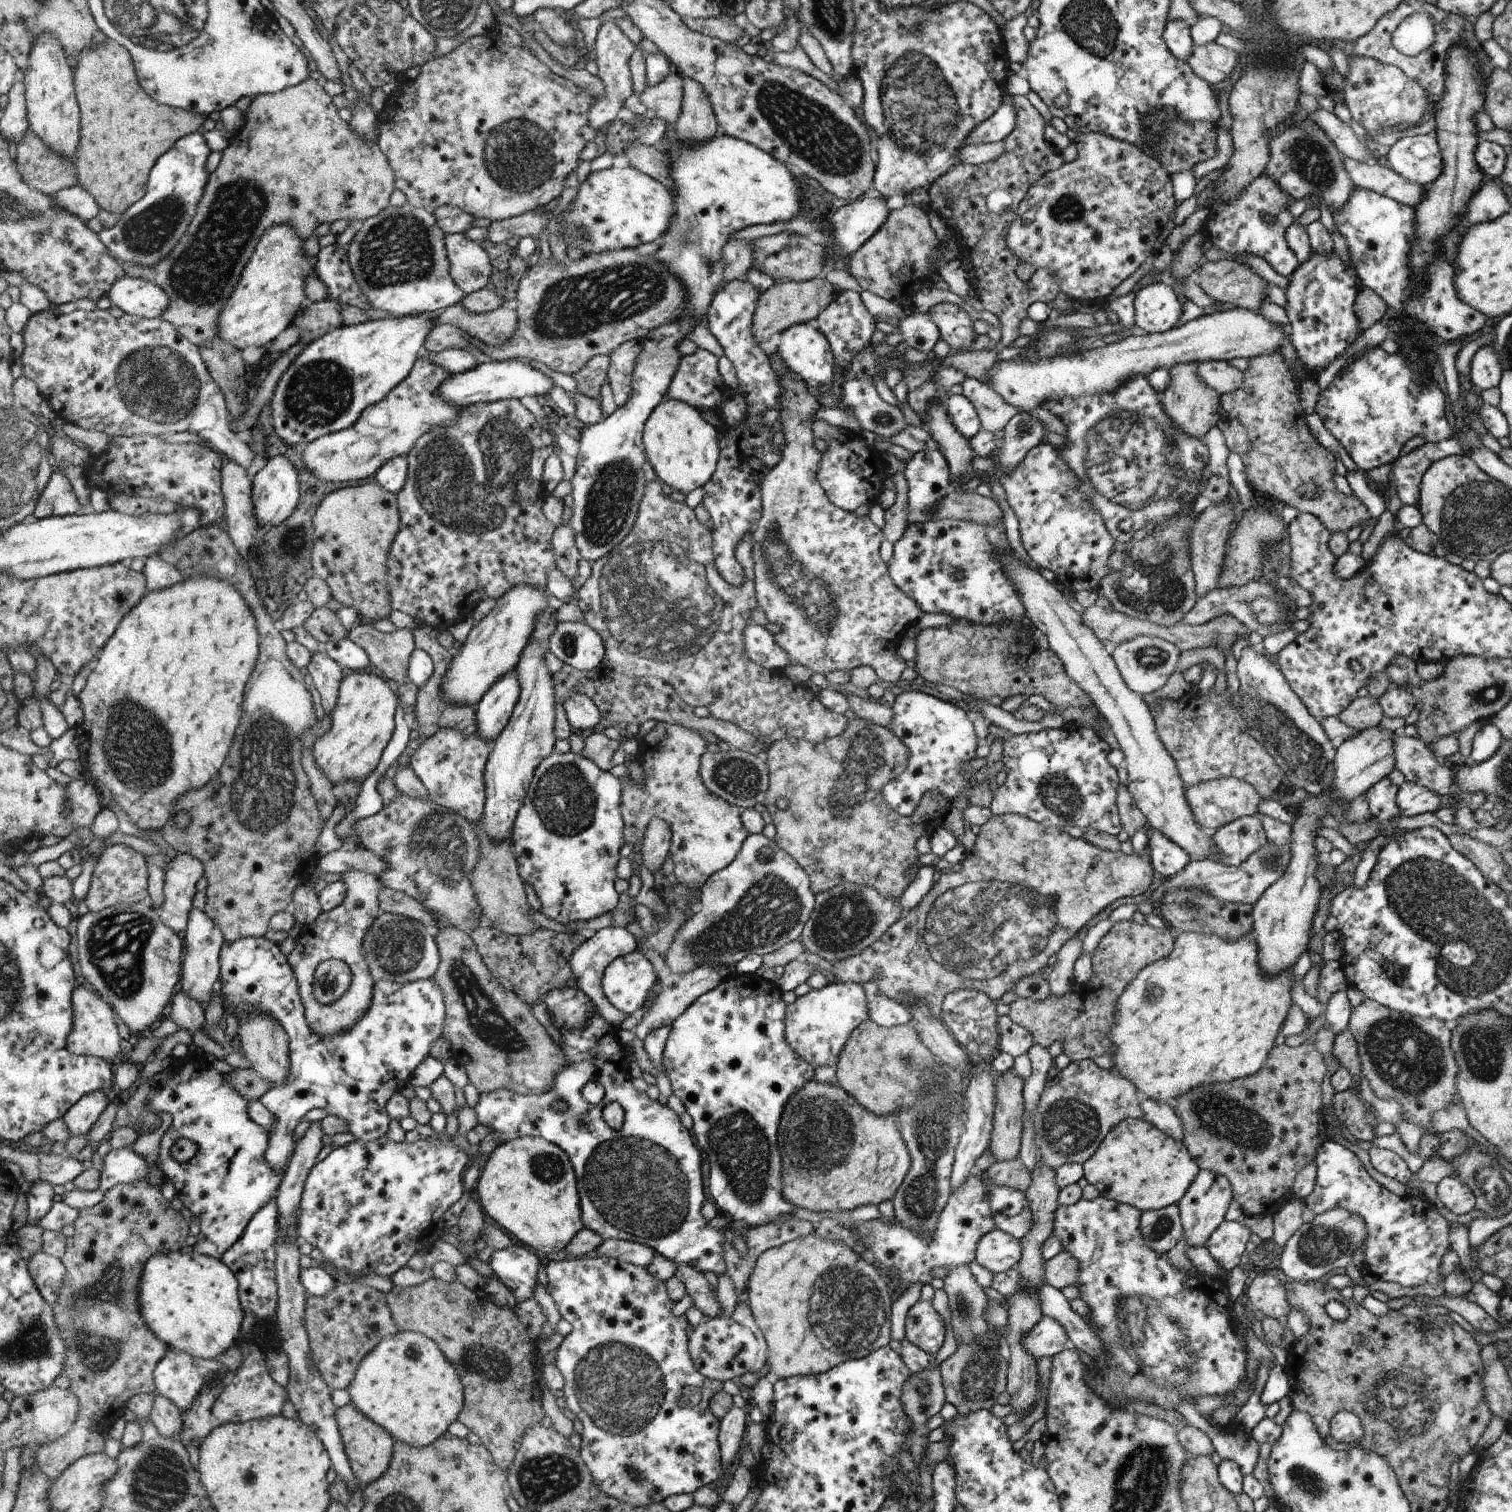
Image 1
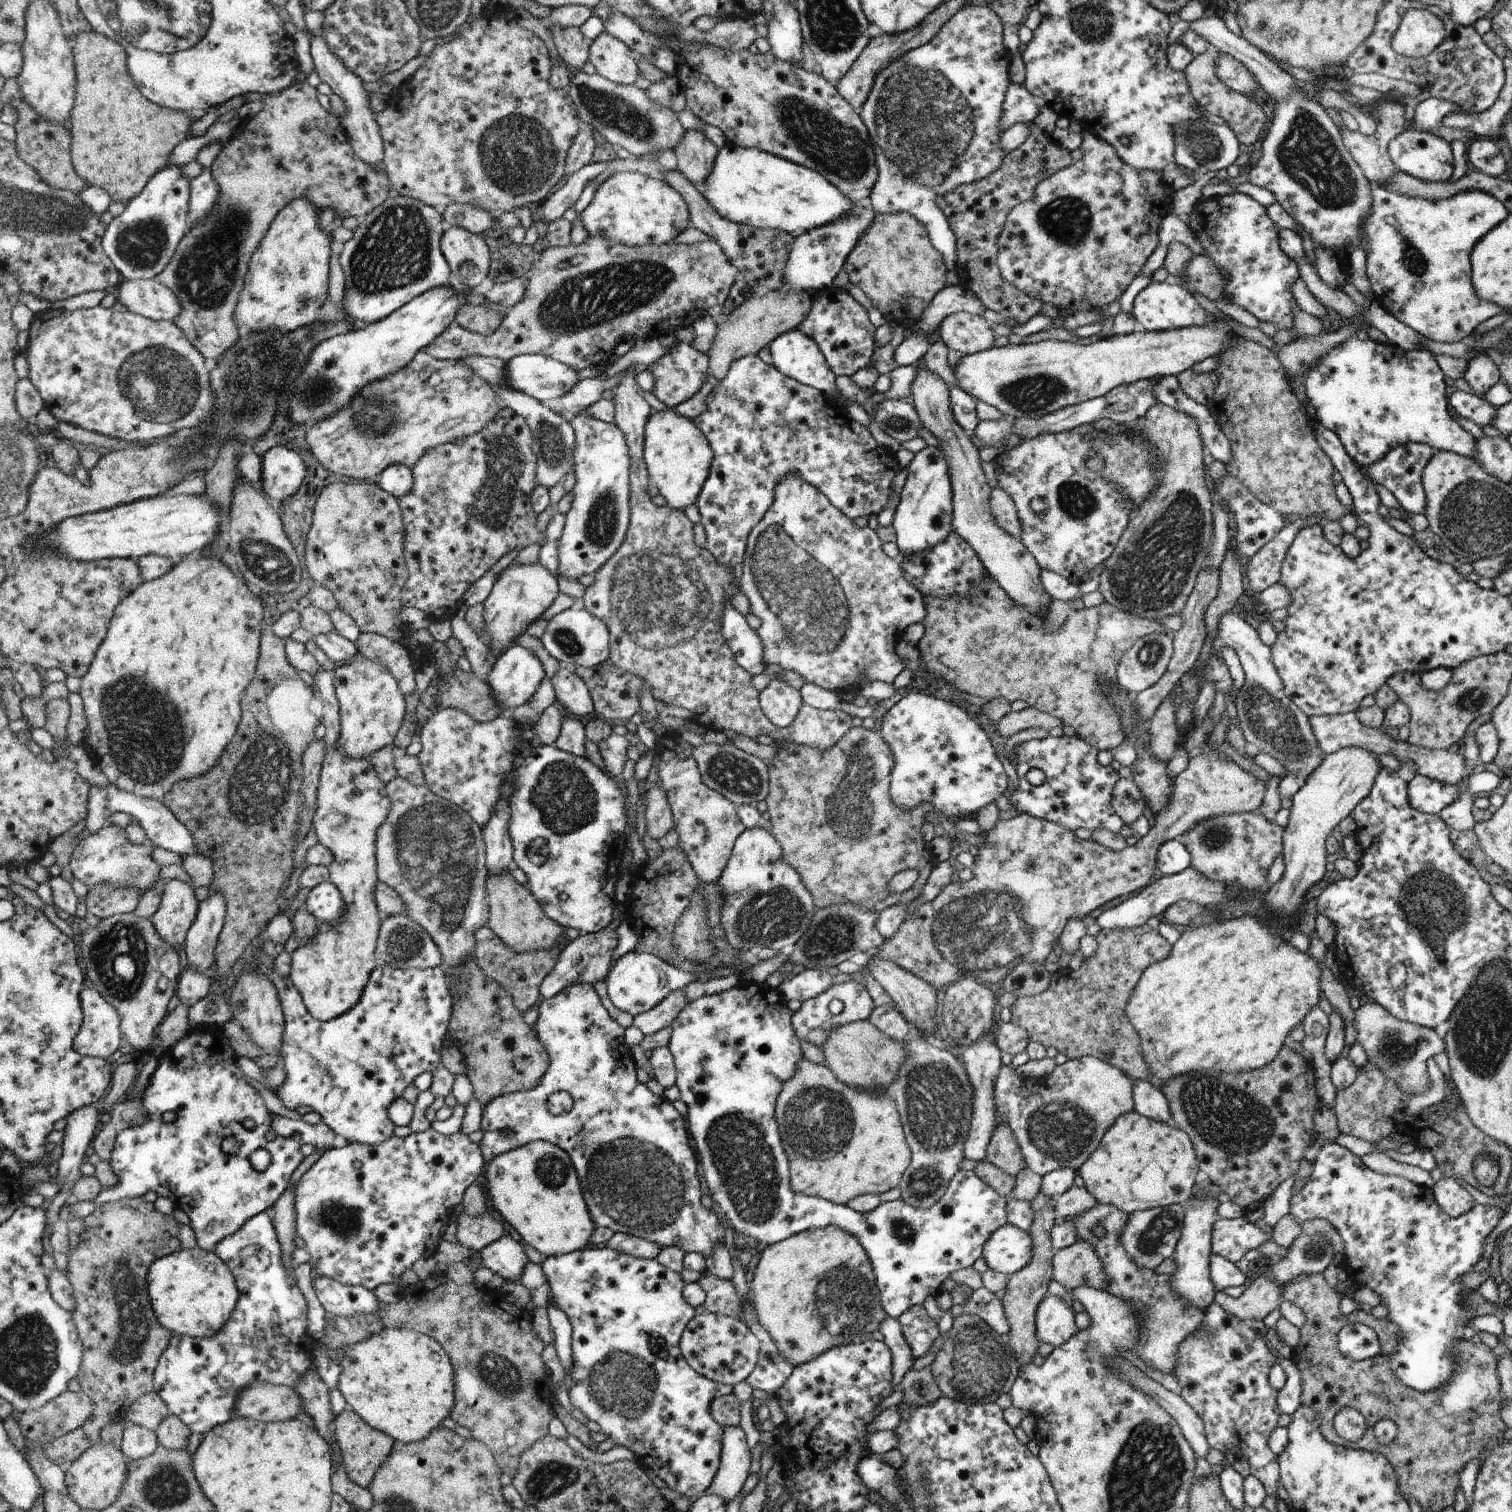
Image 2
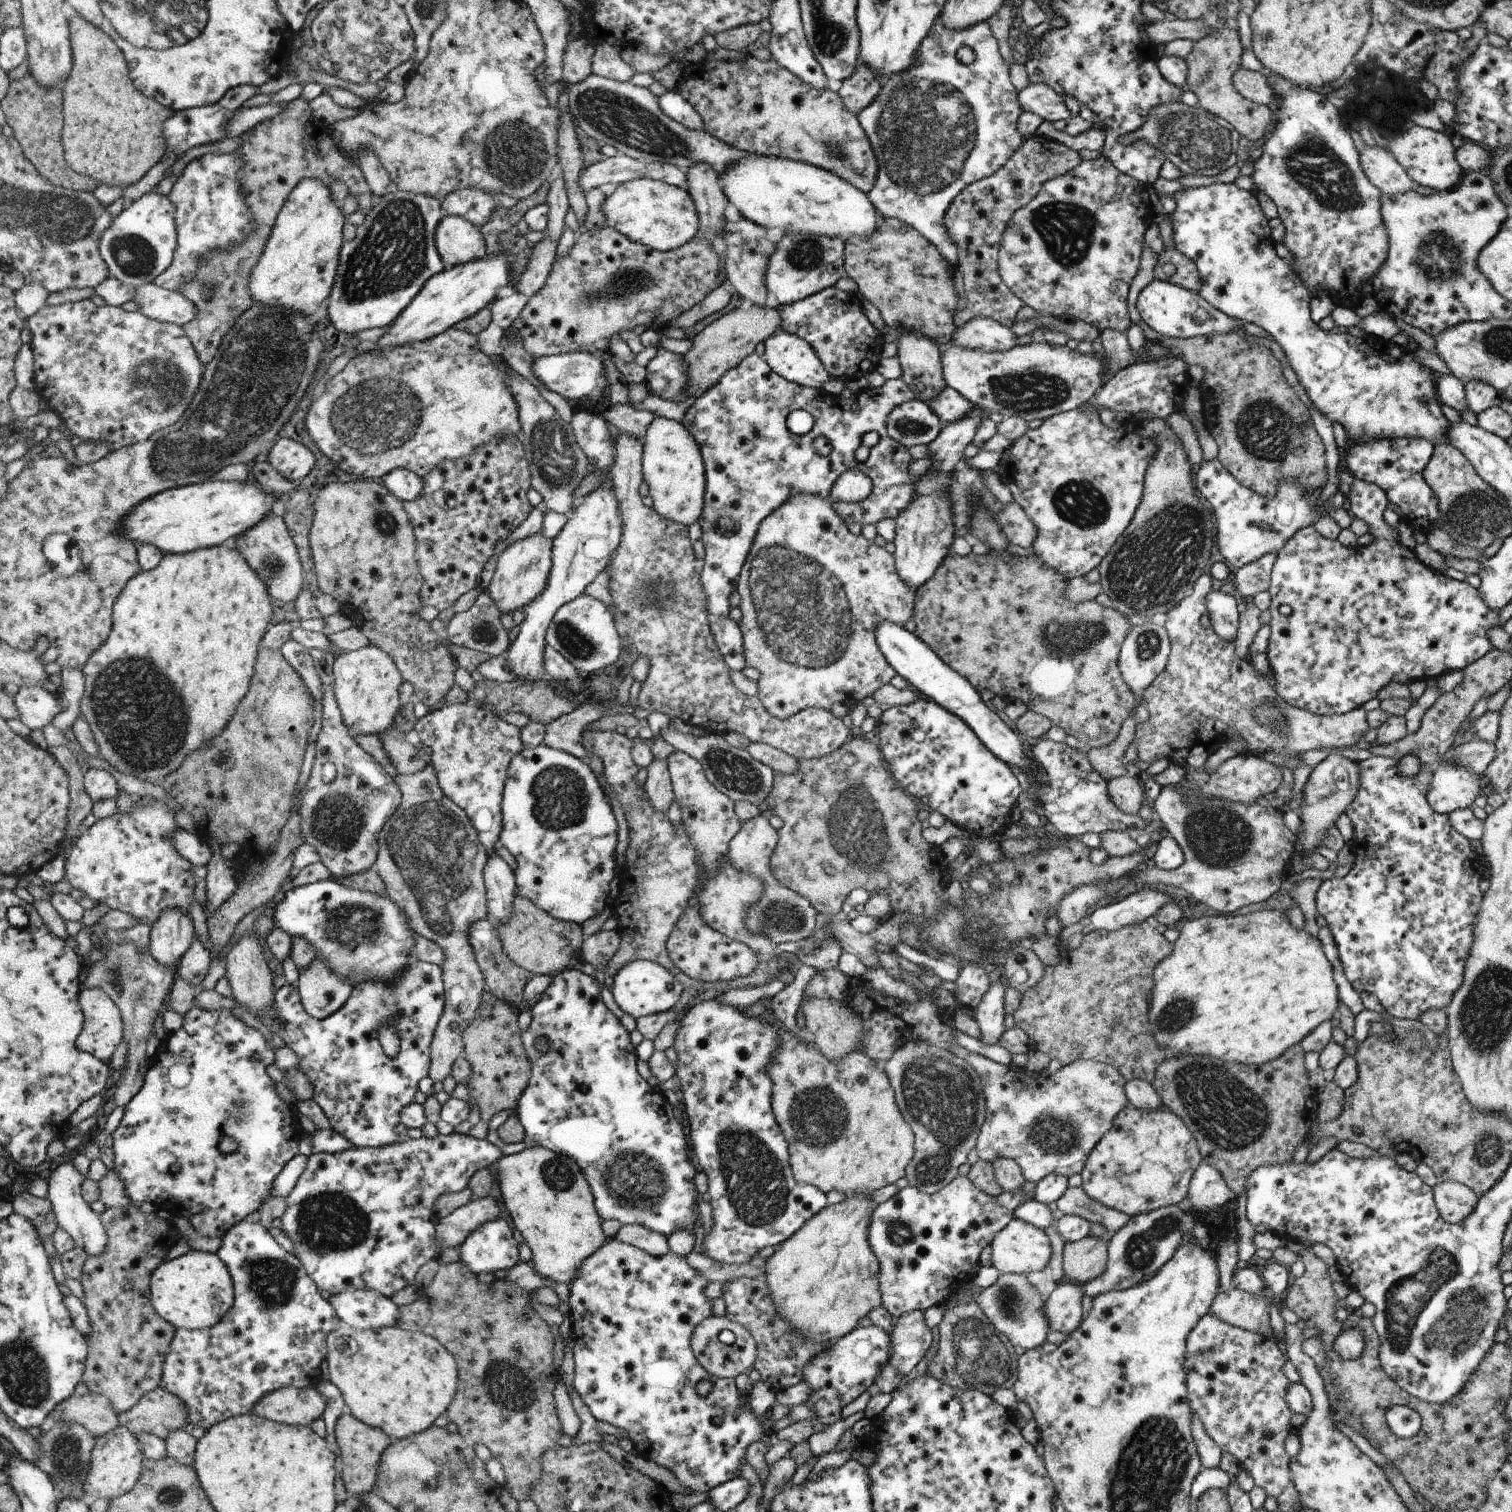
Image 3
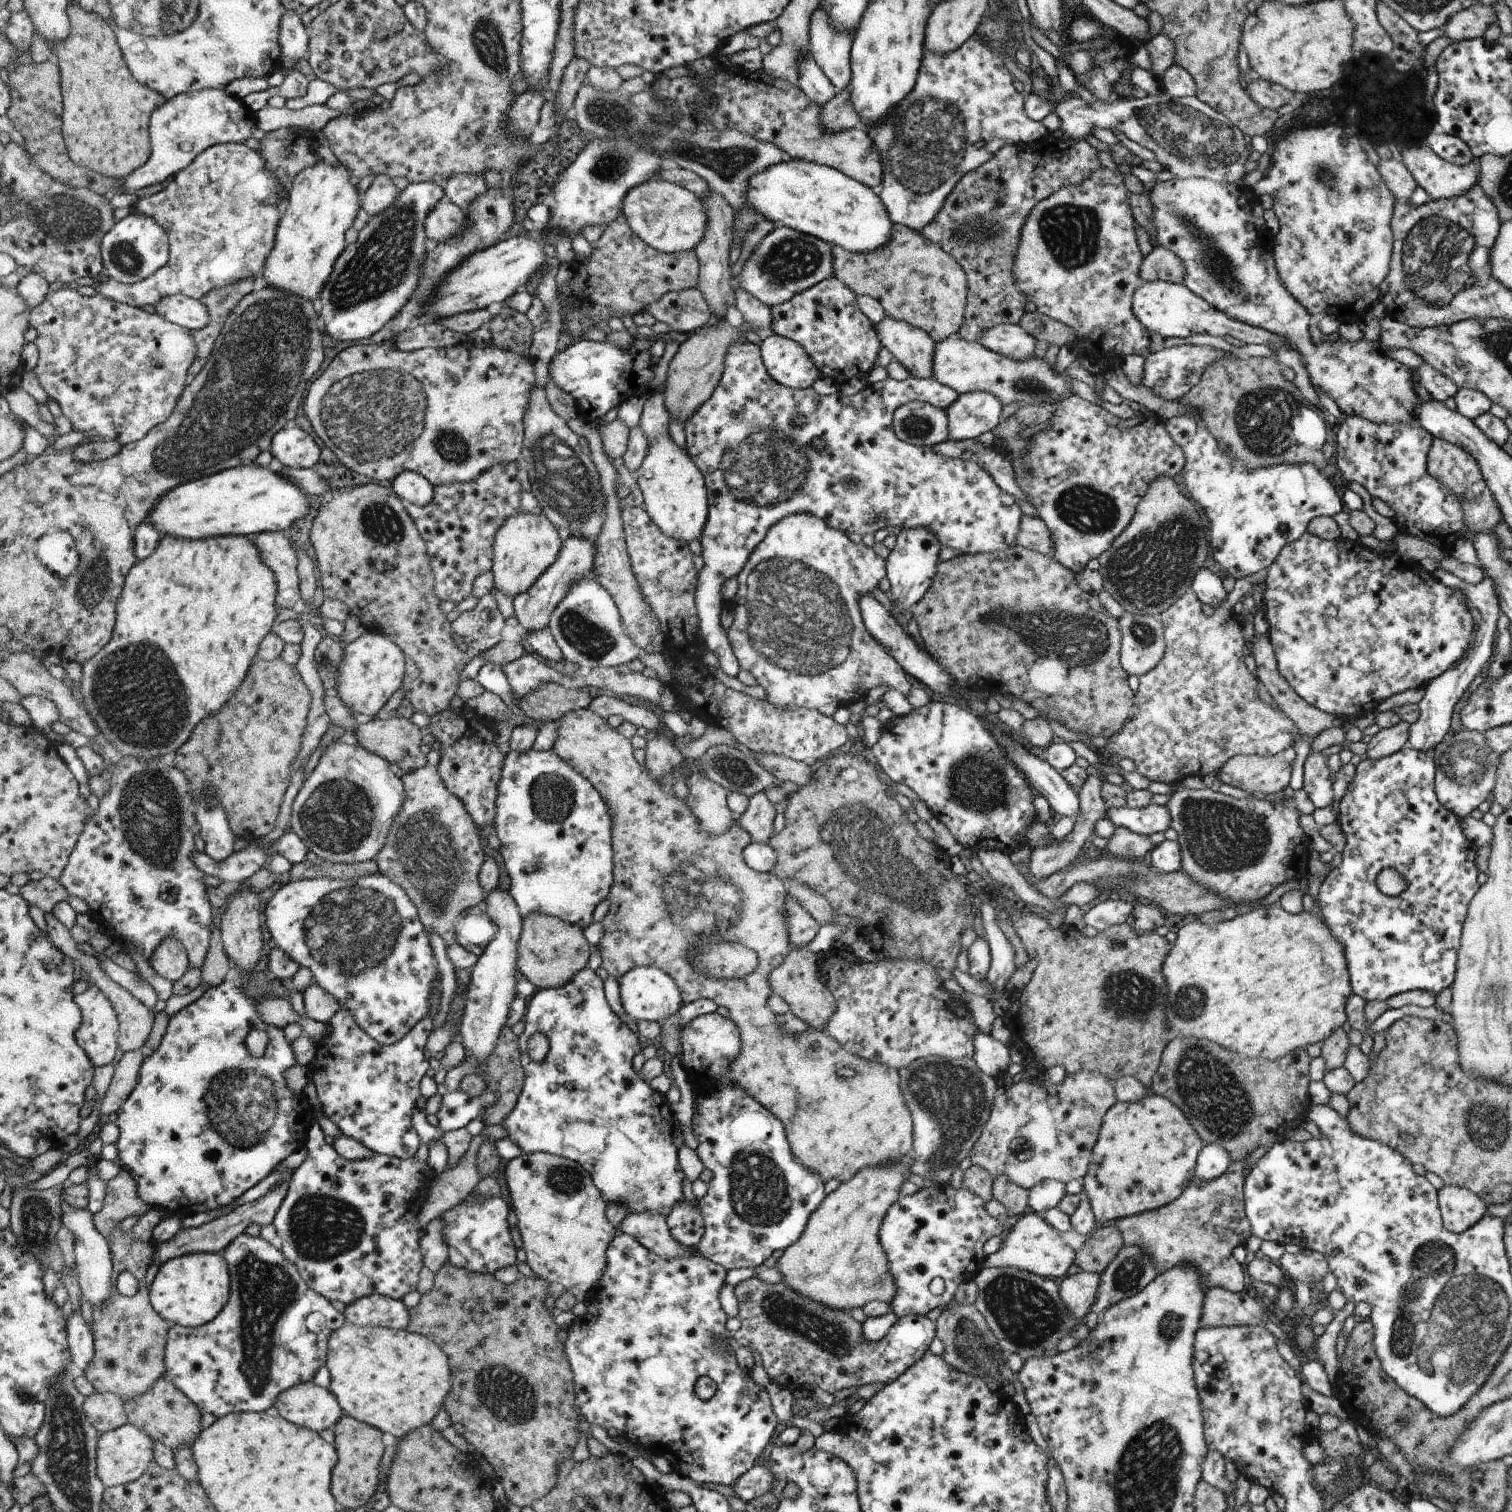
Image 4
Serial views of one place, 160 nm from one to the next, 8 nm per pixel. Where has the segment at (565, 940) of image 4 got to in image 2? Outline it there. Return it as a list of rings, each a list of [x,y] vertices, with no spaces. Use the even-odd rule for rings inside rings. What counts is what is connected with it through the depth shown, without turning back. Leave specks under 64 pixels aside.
[[[509,869],[501,873],[488,875],[489,920],[486,926],[493,929],[501,940],[514,949],[514,952],[548,952],[564,938],[564,927],[554,922],[538,904],[537,897],[529,889],[518,883]]]

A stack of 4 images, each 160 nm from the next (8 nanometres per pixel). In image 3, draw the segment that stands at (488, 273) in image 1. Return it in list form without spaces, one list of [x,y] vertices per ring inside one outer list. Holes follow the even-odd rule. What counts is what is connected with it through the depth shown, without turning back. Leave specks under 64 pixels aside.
[[[445,216],[435,234],[437,251],[448,266],[455,267],[487,256],[481,229],[459,216]]]

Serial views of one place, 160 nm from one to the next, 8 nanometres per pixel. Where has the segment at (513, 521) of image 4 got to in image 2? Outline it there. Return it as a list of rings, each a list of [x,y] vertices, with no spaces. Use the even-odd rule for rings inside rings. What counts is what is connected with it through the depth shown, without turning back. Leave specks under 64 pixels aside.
[[[539,562],[532,565],[513,566],[504,569],[501,574],[501,578],[494,583],[491,593],[483,602],[484,631],[489,639],[485,645],[494,653],[495,660],[512,647],[514,640],[525,633],[526,628],[552,606],[560,591],[557,577]]]

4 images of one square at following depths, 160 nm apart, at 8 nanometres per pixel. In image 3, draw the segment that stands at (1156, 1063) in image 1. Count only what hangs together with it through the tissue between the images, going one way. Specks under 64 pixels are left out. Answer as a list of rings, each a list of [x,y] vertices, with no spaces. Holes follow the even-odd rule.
[[[1260,910],[1245,915],[1209,915],[1199,919],[1189,919],[1179,938],[1173,942],[1173,951],[1170,956],[1161,960],[1153,972],[1154,988],[1151,990],[1147,1019],[1149,1029],[1160,1047],[1171,1049],[1172,1056],[1185,1057],[1186,1055],[1211,1056],[1229,1063],[1243,1065],[1261,1065],[1276,1060],[1288,1048],[1298,1045],[1299,1042],[1321,1022],[1330,1021],[1332,1014],[1339,1005],[1338,986],[1332,975],[1334,970],[1322,951],[1322,943],[1316,937],[1310,936],[1304,929],[1295,929],[1287,915],[1276,910]]]

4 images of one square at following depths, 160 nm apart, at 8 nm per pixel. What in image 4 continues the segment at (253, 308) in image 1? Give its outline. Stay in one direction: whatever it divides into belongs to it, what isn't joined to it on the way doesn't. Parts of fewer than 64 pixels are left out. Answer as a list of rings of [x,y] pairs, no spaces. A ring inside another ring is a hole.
[[[324,162],[305,168],[294,178],[283,206],[282,228],[277,228],[278,244],[273,244],[274,256],[270,256],[270,264],[266,264],[261,273],[268,287],[297,294],[312,302],[321,298],[325,284],[346,248],[344,234],[360,208],[356,183],[344,165],[333,167]]]

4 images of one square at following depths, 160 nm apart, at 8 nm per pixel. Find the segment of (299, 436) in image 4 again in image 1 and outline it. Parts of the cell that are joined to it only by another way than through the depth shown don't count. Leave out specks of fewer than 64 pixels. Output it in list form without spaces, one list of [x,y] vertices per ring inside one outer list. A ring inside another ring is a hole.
[[[282,455],[268,458],[267,464],[257,473],[253,481],[253,513],[257,518],[257,523],[260,528],[270,526],[270,524],[272,527],[275,527],[280,523],[284,523],[295,511],[298,496],[301,496],[298,494],[296,472],[294,472],[294,468],[286,462],[286,459],[287,458]]]

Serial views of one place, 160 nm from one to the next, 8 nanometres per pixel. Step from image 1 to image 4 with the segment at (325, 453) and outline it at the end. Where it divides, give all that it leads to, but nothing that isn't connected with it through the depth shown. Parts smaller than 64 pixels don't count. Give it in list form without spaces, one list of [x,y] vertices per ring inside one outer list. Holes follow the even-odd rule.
[[[389,342],[379,345],[356,344],[342,350],[338,354],[338,362],[334,358],[330,362],[330,366],[324,370],[324,374],[318,376],[318,384],[314,384],[314,388],[310,388],[310,398],[307,397],[305,400],[304,412],[318,438],[323,440],[324,444],[336,454],[344,466],[358,472],[358,474],[364,474],[368,478],[373,477],[374,480],[382,482],[382,480],[392,481],[404,471],[416,471],[422,473],[422,476],[425,476],[433,486],[449,485],[452,482],[465,483],[495,464],[502,461],[516,461],[520,458],[520,450],[525,442],[525,412],[529,406],[530,391],[536,386],[536,382],[536,366],[531,359],[498,348],[494,344],[480,348],[470,342],[464,342],[452,348],[435,349],[428,347],[412,352],[397,349]]]

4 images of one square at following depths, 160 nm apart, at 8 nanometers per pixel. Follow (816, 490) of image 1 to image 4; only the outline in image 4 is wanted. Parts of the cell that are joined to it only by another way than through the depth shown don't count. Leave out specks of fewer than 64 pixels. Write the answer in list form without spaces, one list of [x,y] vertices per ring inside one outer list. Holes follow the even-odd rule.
[[[796,513],[785,516],[769,528],[768,534],[762,539],[762,544],[758,544],[758,552],[750,557],[750,564],[745,564],[741,574],[737,576],[738,592],[732,599],[734,604],[735,619],[727,630],[729,640],[736,652],[737,659],[740,661],[742,669],[748,670],[756,678],[758,685],[766,691],[767,701],[776,708],[788,711],[790,709],[807,708],[820,711],[825,715],[833,715],[838,708],[848,707],[853,702],[864,700],[866,694],[876,686],[886,686],[895,688],[905,694],[914,686],[909,682],[908,676],[893,656],[885,651],[885,648],[865,627],[864,616],[862,616],[859,600],[863,595],[874,596],[873,591],[879,588],[879,582],[887,576],[886,560],[876,554],[872,547],[864,543],[854,543],[842,529],[832,528],[827,525],[825,520],[810,513]]]

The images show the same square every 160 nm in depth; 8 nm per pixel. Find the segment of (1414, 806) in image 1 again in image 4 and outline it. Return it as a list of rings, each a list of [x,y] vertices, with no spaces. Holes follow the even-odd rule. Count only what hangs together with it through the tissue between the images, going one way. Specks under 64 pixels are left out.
[[[1468,729],[1454,736],[1446,734],[1430,754],[1436,765],[1435,793],[1439,803],[1459,819],[1470,815],[1493,789],[1500,755],[1489,748],[1485,742],[1485,733]]]

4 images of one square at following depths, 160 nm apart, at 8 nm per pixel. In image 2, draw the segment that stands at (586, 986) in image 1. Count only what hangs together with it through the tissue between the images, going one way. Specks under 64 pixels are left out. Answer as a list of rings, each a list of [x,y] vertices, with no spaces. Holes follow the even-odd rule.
[[[602,929],[595,933],[584,933],[584,935],[570,940],[559,957],[557,966],[542,982],[539,988],[540,1000],[555,997],[567,986],[573,984],[594,985],[600,980],[605,980],[612,966],[612,954],[614,954],[616,946],[618,946],[618,935],[616,931],[608,932],[608,929]]]

